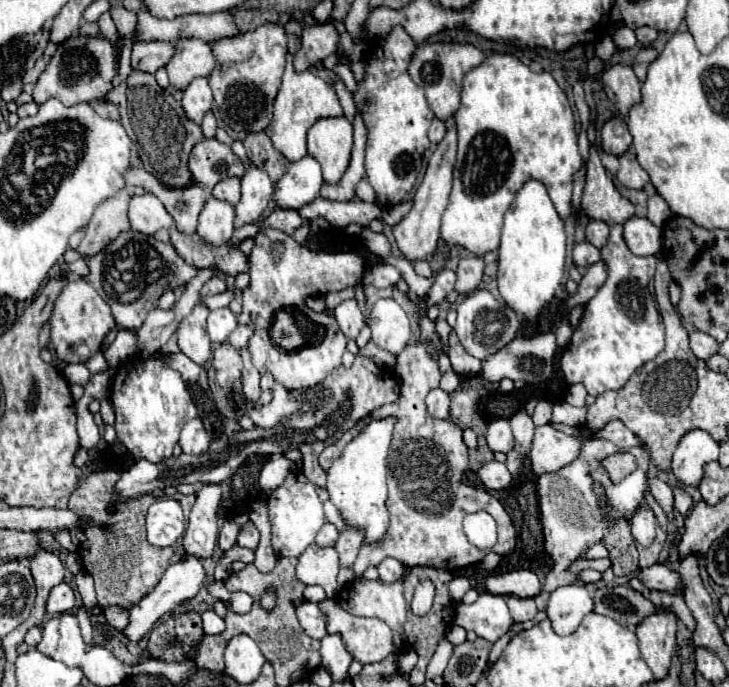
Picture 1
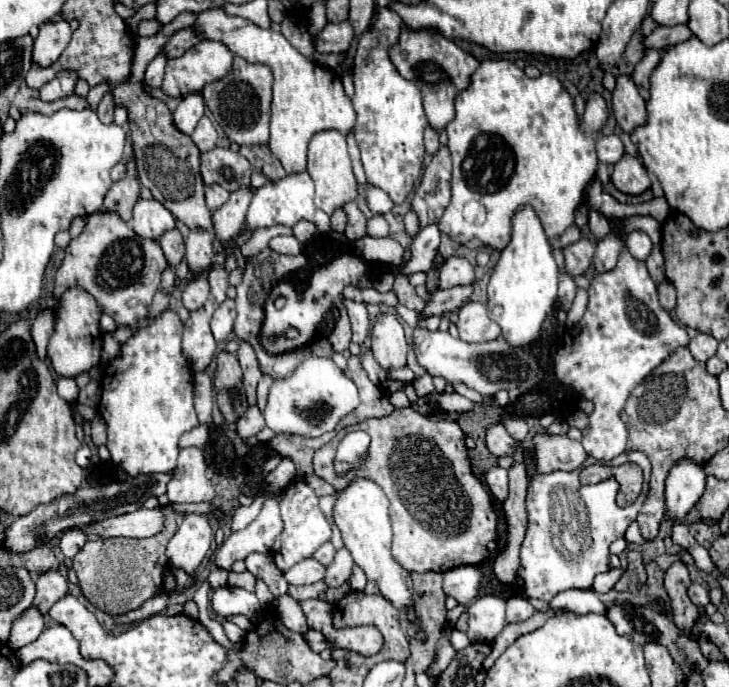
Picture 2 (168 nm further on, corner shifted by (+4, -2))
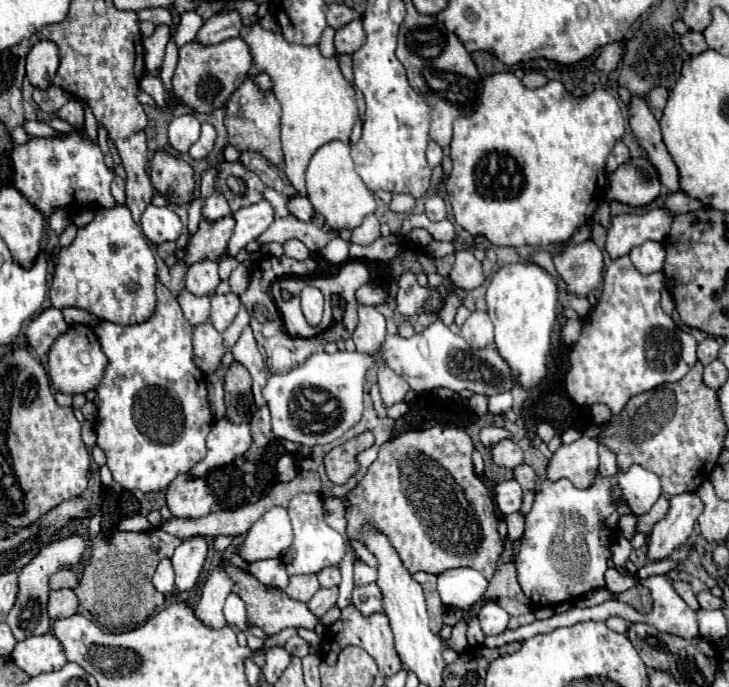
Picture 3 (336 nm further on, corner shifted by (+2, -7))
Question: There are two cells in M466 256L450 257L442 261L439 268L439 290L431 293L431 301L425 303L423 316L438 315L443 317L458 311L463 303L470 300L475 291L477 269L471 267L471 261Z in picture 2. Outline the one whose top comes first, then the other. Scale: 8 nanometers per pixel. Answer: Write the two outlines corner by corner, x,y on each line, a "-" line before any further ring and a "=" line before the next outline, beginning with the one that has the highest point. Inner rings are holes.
466,256
450,257
442,261
439,268
439,290
457,287
457,285
475,284
477,269
471,267
471,261
=
474,284
457,285
444,290
436,290
431,293
431,301
425,303
422,311
423,316
438,315
443,317
451,312
458,311
463,303
470,300
470,296
475,291

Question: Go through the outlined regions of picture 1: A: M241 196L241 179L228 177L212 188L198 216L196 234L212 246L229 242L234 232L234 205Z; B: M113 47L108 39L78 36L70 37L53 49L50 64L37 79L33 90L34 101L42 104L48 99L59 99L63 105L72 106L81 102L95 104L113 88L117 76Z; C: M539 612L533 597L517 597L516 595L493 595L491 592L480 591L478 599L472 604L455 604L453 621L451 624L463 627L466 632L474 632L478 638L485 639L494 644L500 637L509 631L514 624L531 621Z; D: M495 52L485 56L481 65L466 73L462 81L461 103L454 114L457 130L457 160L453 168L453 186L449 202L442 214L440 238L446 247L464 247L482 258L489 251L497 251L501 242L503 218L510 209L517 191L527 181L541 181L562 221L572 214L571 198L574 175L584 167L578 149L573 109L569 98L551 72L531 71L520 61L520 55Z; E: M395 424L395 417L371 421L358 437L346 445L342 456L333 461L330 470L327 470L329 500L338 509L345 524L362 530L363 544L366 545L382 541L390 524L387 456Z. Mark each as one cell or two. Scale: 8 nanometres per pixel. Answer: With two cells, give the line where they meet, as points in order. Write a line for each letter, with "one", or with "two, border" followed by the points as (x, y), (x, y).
A: two, border (209, 195), (225, 200), (233, 206)
B: one
C: two, border (505, 596), (507, 609), (515, 623)
D: one
E: one

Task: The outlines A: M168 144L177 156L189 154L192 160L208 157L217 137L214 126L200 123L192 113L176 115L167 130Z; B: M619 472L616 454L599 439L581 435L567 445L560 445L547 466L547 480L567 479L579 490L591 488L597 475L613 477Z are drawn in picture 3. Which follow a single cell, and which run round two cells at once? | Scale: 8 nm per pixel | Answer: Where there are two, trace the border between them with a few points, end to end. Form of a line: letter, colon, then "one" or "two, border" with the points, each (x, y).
A: two, border (201, 124), (200, 133), (189, 147), (187, 153)
B: two, border (599, 441), (597, 470), (599, 474)

